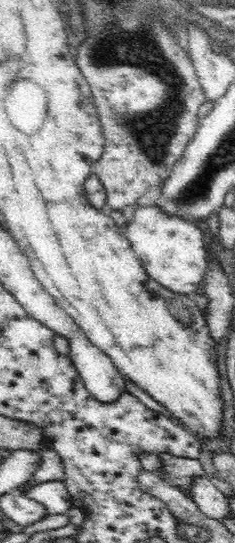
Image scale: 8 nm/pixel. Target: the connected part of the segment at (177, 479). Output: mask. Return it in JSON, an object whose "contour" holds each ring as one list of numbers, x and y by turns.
{"contour":[[159,454,159,456,164,461,166,469,166,473,162,477,185,494,195,478,205,475,204,468,198,458,177,458,172,454]]}

